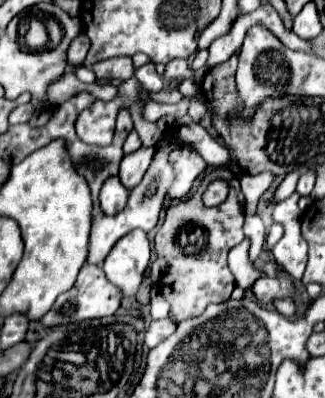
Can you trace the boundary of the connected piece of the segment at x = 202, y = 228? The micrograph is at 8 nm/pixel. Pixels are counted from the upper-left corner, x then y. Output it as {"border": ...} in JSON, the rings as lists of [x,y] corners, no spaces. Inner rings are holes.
{"border":[[[224,167],[208,171],[202,177],[200,187],[192,195],[166,209],[166,217],[162,227],[158,229],[154,247],[158,257],[168,263],[168,269],[160,279],[160,295],[170,303],[170,319],[176,325],[192,315],[200,315],[200,311],[204,311],[210,303],[222,303],[230,299],[236,281],[228,269],[226,257],[228,251],[244,239],[242,225],[244,225],[244,195],[240,191],[238,177]],[[218,177],[228,179],[230,183],[228,199],[216,207],[206,207],[202,203],[202,193],[206,185]]]}

